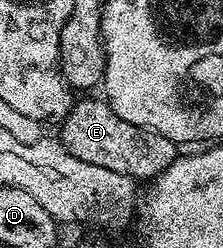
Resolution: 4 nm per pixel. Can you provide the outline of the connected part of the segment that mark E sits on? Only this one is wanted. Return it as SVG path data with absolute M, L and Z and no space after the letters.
M101 98L98 100L78 99L73 109L66 114L65 119L60 121L59 128L61 128L61 133L59 133L61 145L75 158L83 162L91 162L91 166L103 166L107 170L115 170L115 174L132 176L138 182L152 181L153 177L167 170L167 166L171 166L171 162L179 155L178 145L173 144L171 138L163 138L163 134L150 128L140 128L131 126L131 122L123 122L123 118L119 118L119 114L115 114L115 110L111 110L111 106Z

